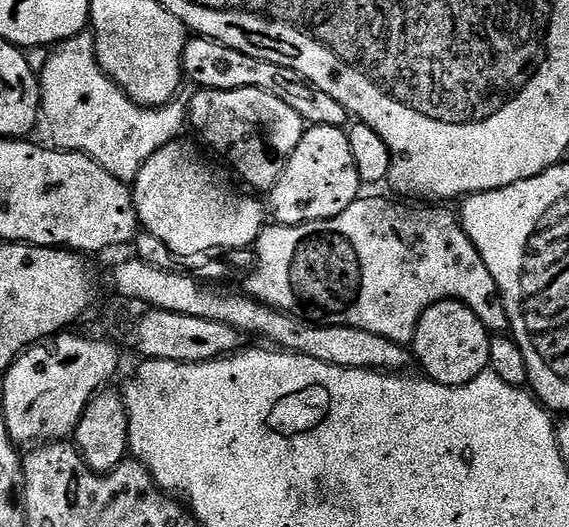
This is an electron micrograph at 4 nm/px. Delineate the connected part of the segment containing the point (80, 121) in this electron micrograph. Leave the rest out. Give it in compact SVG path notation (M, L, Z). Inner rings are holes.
M88 31L56 45L52 52L53 56L49 56L48 49L35 47L28 49L26 56L31 70L39 74L43 120L49 123L56 147L66 152L82 152L99 162L116 180L132 182L155 150L186 131L189 103L199 91L196 84L184 83L174 100L163 106L136 104L101 68Z

